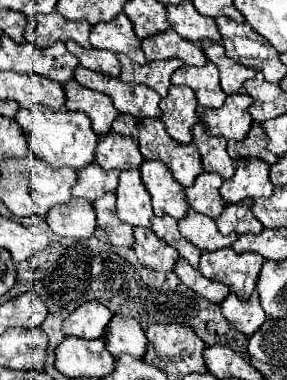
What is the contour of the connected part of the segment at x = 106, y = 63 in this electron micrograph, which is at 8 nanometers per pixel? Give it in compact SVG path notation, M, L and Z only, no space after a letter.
M75 41L65 43L67 49L79 59L79 63L91 71L101 71L111 77L119 77L119 59L111 51L99 51L99 49L83 49Z

